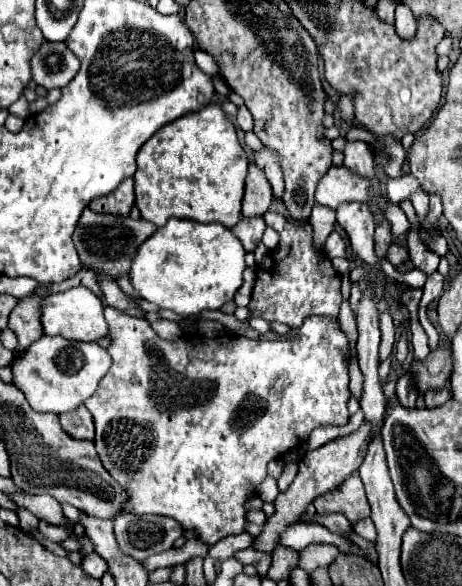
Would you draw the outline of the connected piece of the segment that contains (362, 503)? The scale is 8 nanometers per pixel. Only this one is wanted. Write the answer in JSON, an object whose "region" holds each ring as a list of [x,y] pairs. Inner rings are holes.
{"region":[[[353,472],[339,488],[315,498],[315,508],[317,512],[343,512],[351,522],[357,522],[359,518],[367,518],[369,516],[369,502],[365,496],[365,488],[357,476],[357,472]]]}

